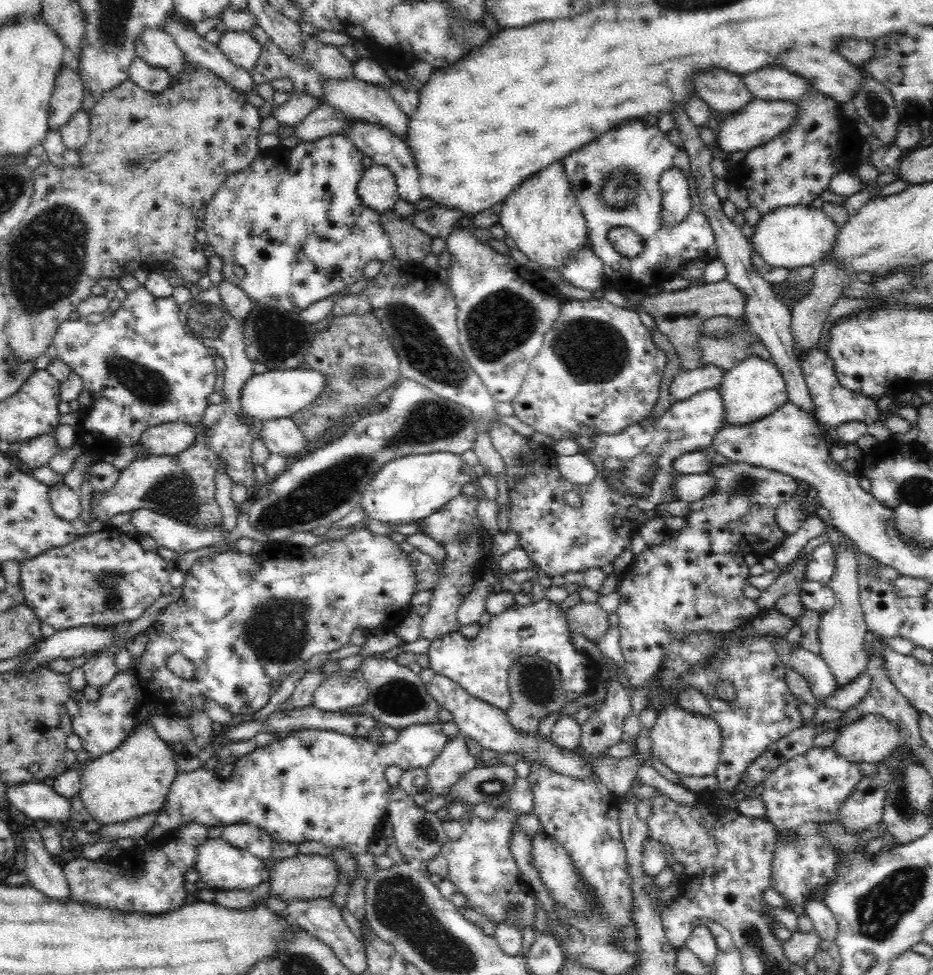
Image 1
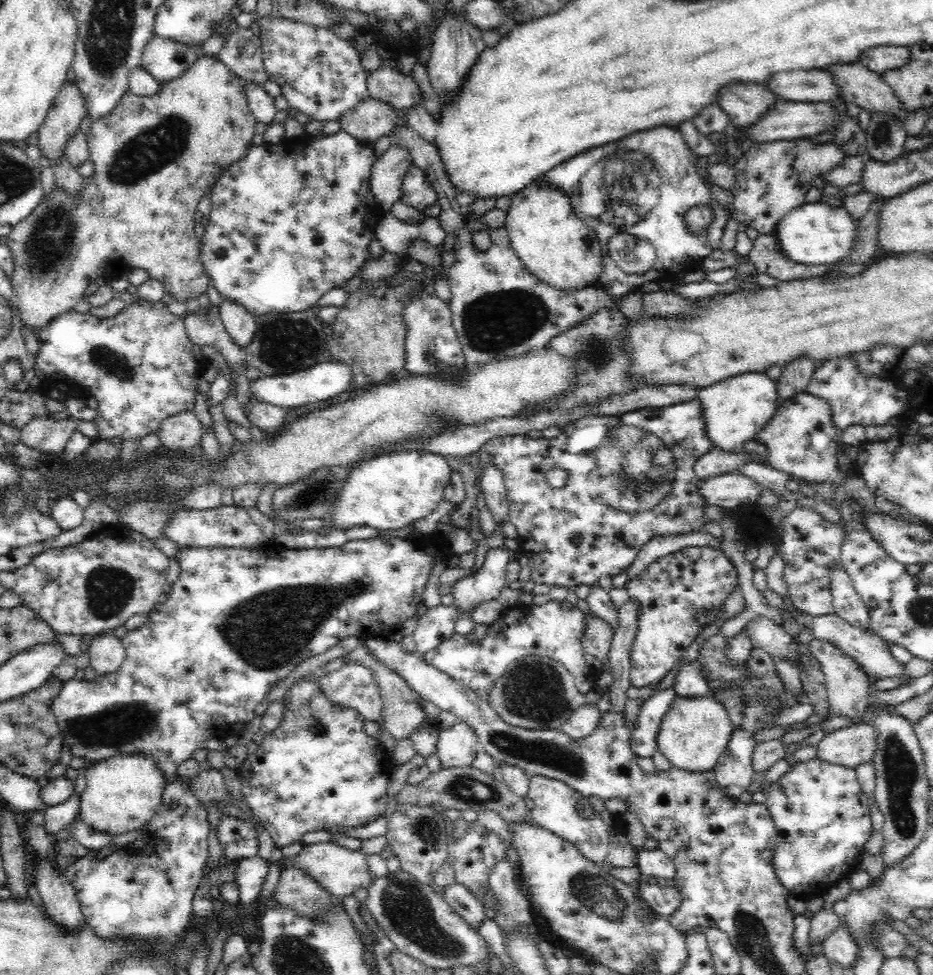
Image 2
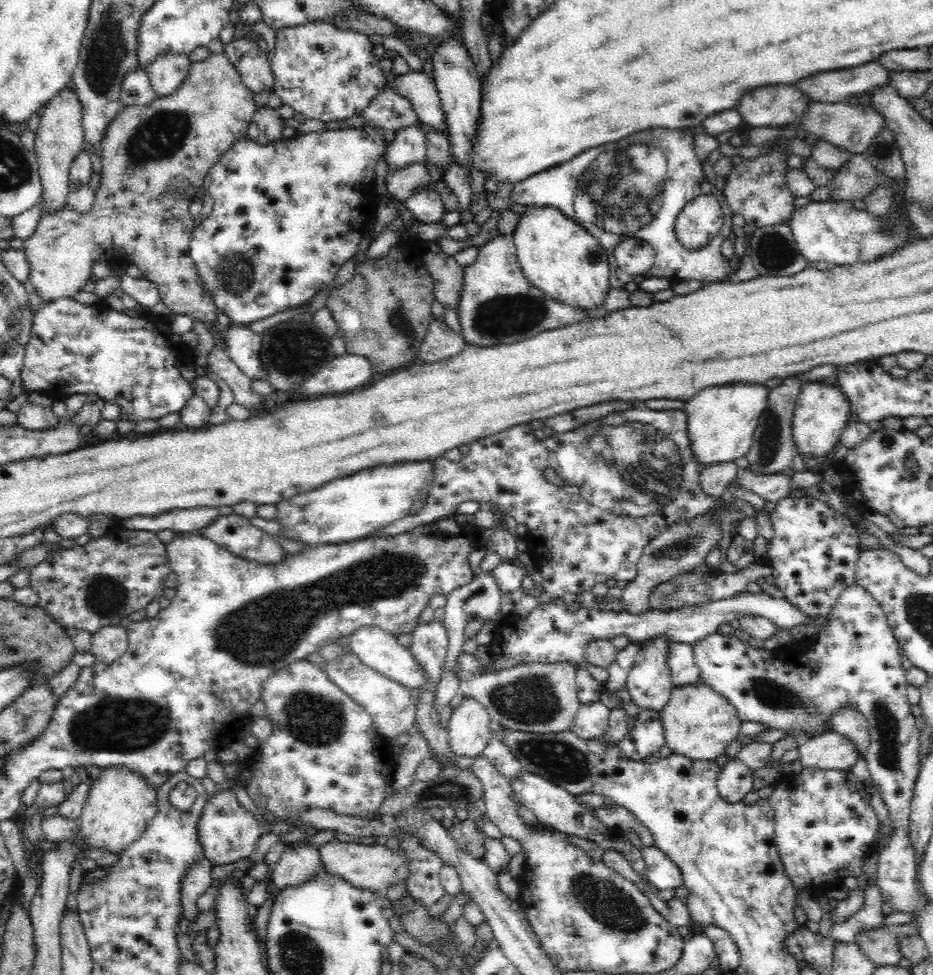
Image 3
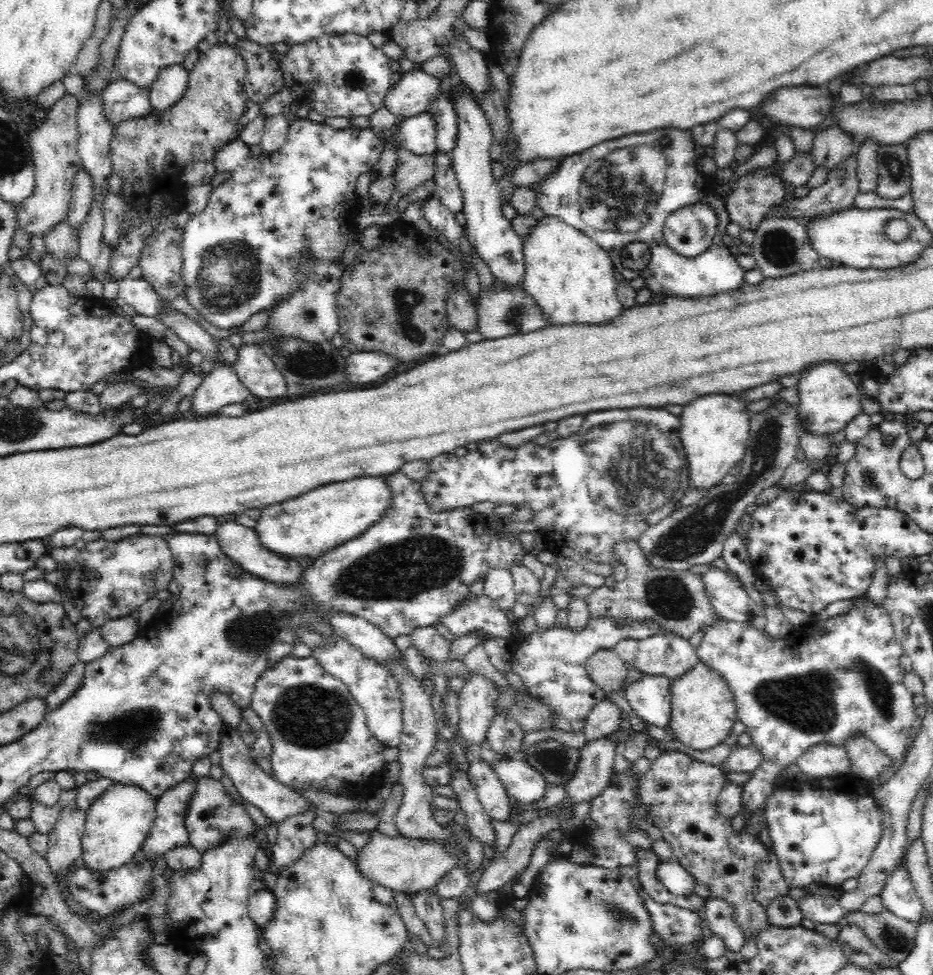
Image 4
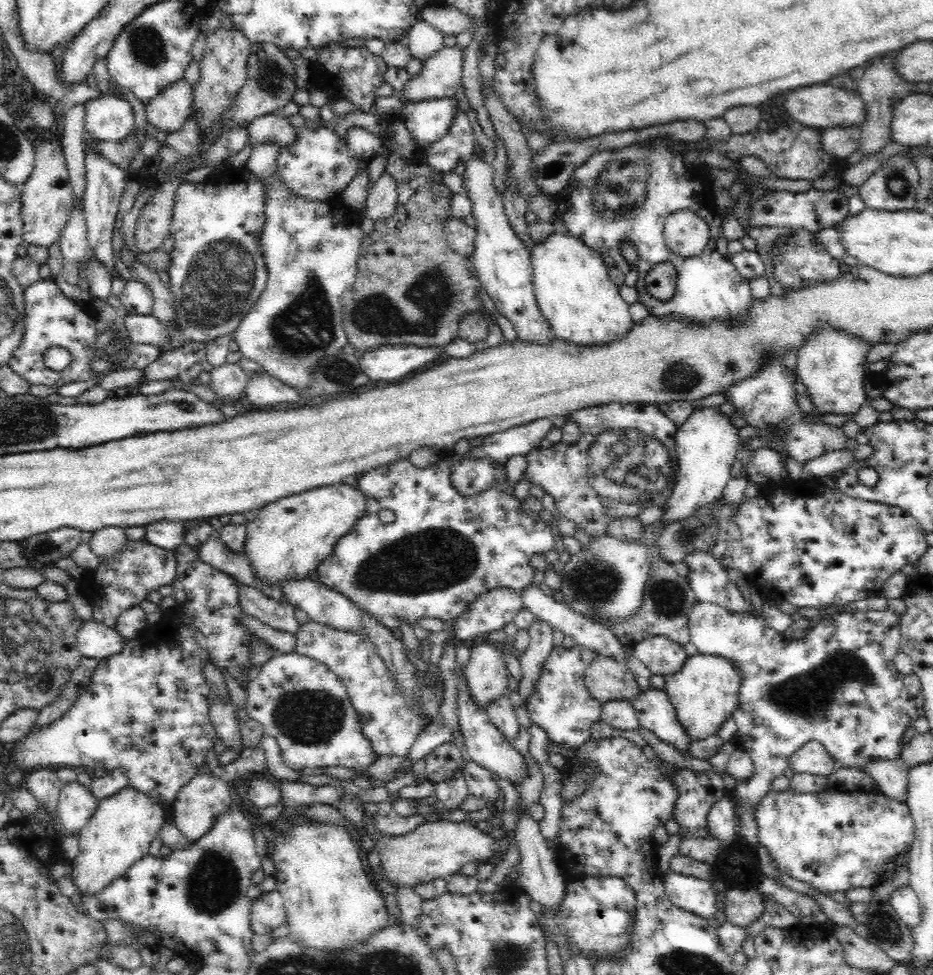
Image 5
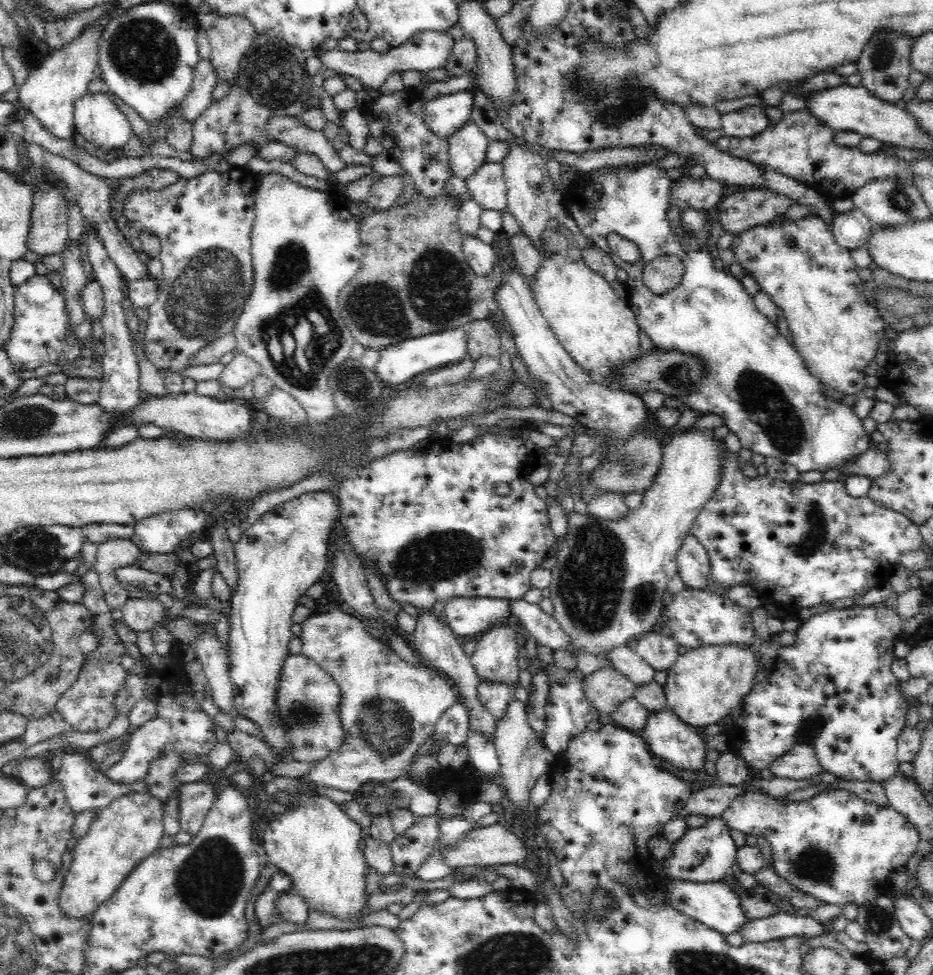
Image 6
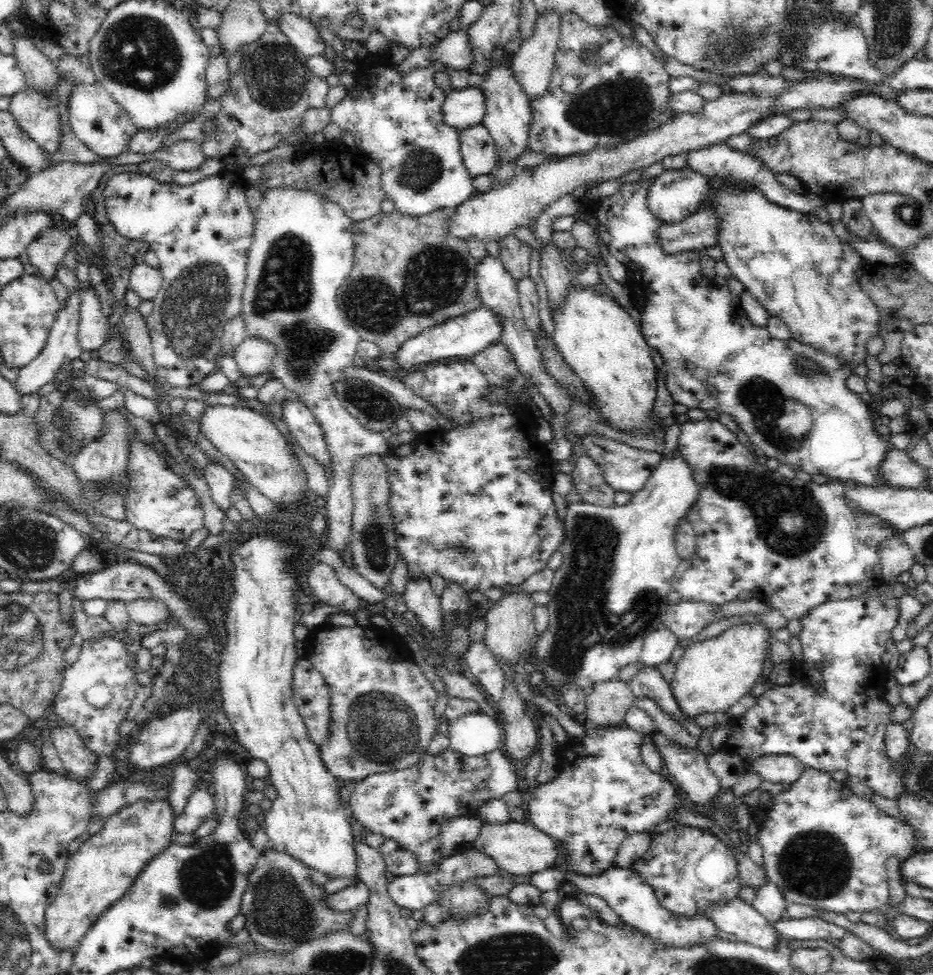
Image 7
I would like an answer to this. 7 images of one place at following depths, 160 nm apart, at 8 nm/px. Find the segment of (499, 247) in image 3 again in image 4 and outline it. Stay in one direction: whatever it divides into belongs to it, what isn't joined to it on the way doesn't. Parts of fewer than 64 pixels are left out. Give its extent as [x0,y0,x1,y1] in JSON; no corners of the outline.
[473,276,548,340]

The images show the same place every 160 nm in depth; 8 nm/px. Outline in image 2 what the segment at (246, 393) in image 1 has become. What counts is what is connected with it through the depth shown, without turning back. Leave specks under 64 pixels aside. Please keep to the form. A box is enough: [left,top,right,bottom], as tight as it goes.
[250,361,351,410]

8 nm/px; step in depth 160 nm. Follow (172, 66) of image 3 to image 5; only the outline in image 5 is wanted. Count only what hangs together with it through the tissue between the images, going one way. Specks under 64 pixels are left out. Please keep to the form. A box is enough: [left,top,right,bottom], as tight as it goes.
[145,78,192,134]

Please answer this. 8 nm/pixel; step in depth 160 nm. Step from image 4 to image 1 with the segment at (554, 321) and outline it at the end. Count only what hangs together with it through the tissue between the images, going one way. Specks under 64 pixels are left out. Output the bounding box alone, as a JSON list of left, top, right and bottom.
[498,161,588,270]

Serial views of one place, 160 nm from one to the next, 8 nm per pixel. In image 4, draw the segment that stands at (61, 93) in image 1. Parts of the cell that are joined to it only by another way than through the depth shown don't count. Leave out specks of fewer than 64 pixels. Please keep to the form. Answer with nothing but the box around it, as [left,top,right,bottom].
[16,93,82,234]

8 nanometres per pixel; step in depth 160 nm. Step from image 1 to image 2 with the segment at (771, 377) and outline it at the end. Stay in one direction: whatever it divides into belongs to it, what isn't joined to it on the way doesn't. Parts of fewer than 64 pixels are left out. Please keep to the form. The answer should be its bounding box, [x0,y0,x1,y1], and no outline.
[697,372,780,452]

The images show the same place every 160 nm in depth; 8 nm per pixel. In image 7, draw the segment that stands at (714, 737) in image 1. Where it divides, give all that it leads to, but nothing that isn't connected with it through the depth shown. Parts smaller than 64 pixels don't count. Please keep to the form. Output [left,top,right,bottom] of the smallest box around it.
[669,622,767,718]

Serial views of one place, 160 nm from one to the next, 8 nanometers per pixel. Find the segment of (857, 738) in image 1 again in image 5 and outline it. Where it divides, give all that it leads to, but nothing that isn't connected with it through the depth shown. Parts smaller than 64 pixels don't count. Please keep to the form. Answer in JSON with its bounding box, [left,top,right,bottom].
[789,741,840,777]

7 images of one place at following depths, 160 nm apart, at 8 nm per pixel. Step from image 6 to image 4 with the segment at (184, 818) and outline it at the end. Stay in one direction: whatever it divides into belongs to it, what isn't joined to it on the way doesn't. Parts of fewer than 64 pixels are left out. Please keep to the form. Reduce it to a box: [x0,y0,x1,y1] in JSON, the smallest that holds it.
[185,777,258,853]

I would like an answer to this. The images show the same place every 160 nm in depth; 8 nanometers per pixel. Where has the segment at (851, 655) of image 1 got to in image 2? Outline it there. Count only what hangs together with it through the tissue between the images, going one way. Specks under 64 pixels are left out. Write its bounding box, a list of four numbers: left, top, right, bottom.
[808,639,868,723]

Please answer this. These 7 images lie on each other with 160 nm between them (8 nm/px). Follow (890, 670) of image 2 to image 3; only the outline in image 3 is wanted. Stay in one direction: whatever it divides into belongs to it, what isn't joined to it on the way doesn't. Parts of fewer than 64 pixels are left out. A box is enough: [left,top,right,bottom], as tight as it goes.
[452,590,827,704]

